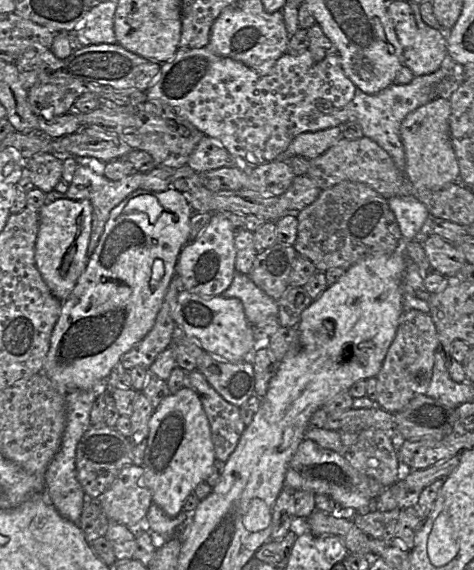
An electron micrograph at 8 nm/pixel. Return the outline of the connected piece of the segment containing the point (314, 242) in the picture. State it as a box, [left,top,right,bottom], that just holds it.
[293,181,398,273]

